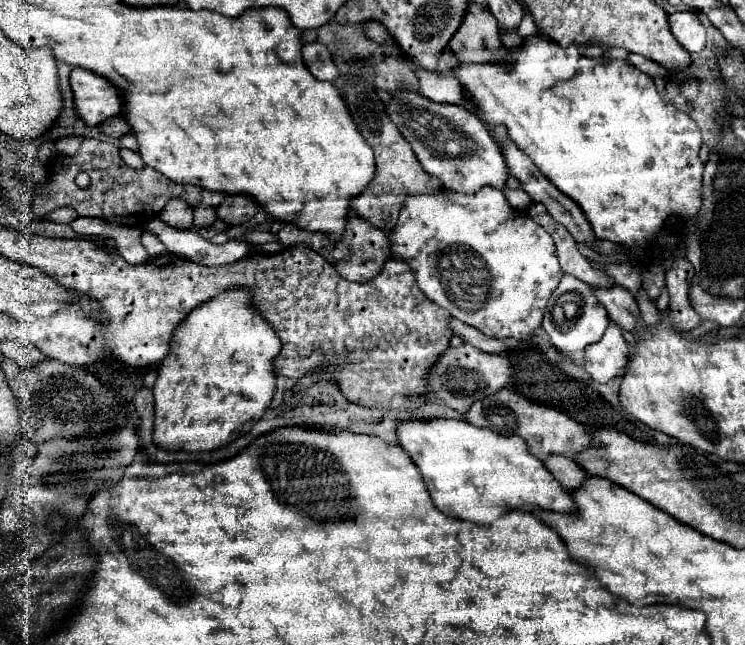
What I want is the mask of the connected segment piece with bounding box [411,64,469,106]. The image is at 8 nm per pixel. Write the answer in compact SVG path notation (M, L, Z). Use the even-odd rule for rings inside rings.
M413 64L411 68L419 78L421 92L425 98L433 102L443 102L443 104L461 104L461 106L469 104L463 96L463 88L455 74L431 74L425 70L421 72L421 70L415 70Z

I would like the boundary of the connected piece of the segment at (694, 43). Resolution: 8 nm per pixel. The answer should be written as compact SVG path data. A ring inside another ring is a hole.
M677 10L669 14L669 26L677 42L687 52L699 52L705 46L705 28L699 18L689 10Z

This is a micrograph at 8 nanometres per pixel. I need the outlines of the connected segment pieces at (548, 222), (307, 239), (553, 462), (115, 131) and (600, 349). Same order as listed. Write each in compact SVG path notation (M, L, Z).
M533 204L527 214L529 214L531 218L535 218L535 220L551 234L551 238L555 240L555 244L557 244L557 254L559 254L559 262L561 262L561 270L563 270L563 272L573 274L573 276L577 276L579 280L583 280L583 282L587 282L587 284L591 284L591 286L595 286L595 288L607 288L607 286L613 282L613 278L609 278L605 272L595 270L595 268L579 254L579 250L577 250L577 246L575 246L575 240L569 236L569 232L567 232L561 224L557 224L557 222L549 216L549 212L543 208L543 204Z
M349 216L339 242L331 242L331 238L325 236L325 232L309 232L309 230L303 230L293 224L287 224L285 228L281 228L279 242L285 246L307 244L307 246L315 248L317 252L321 252L321 256L325 256L325 260L329 260L333 266L337 266L337 270L339 270L339 274L343 274L343 278L347 278L351 282L371 280L373 276L379 274L379 270L383 268L383 262L391 256L387 234L381 228L375 228L373 224L363 220L361 216Z
M551 454L547 460L543 460L543 464L555 476L555 480L559 480L559 484L563 484L563 488L567 490L581 486L581 482L587 478L587 472L567 456Z
M113 116L111 120L105 120L105 122L99 126L99 132L101 132L101 134L107 134L107 136L111 136L111 138L119 138L121 134L129 132L129 126L127 126L125 118Z
M607 328L597 344L589 344L585 348L585 370L595 382L605 384L623 374L629 354L631 350L619 328Z

